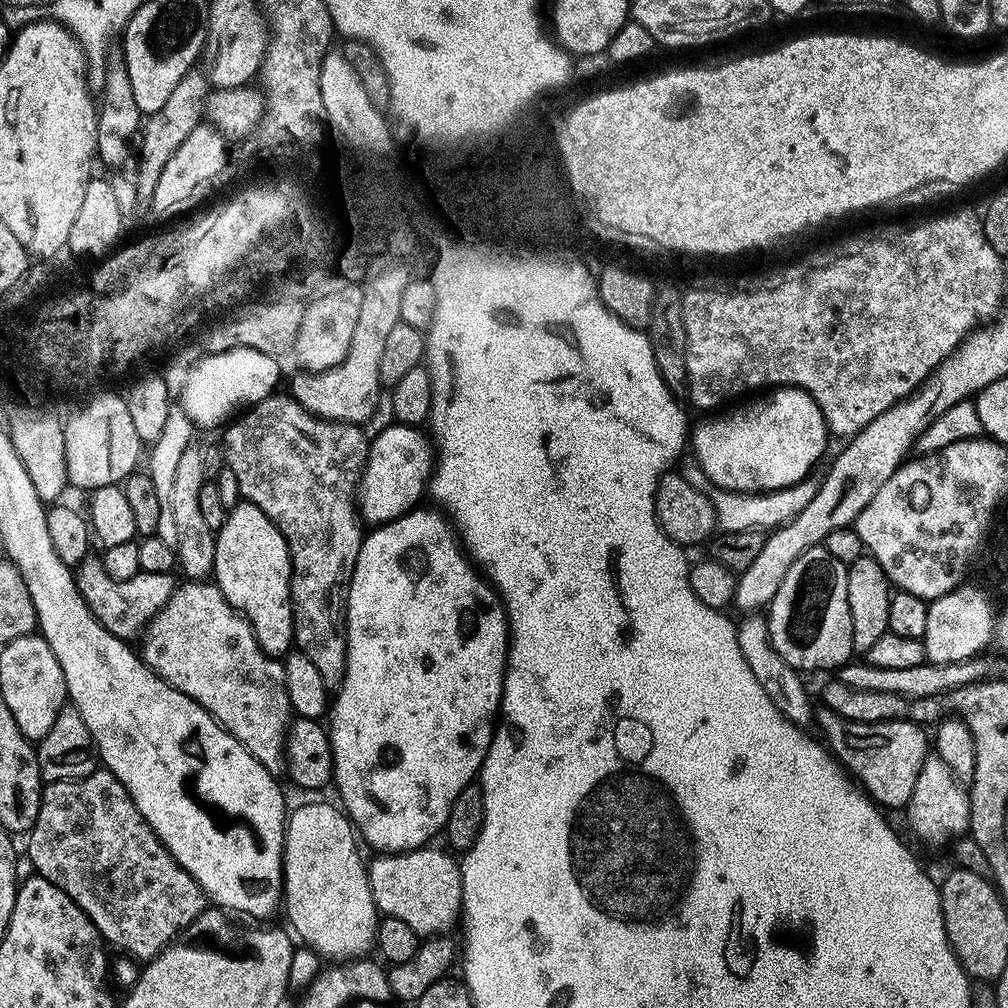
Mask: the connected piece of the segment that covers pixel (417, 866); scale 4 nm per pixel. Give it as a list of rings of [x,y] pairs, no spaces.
[[[425,846],[416,848],[413,852],[397,852],[395,854],[380,854],[376,861],[367,865],[368,881],[372,897],[376,903],[377,913],[385,917],[393,916],[401,919],[410,926],[410,930],[416,932],[420,938],[431,938],[449,931],[452,923],[459,921],[462,916],[462,901],[464,898],[464,887],[460,884],[460,864],[452,861],[447,856],[449,853],[443,847]]]

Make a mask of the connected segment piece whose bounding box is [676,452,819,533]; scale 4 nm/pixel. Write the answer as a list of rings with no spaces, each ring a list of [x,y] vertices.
[[[691,452],[683,453],[676,464],[676,471],[686,479],[694,490],[706,494],[715,506],[716,525],[719,531],[741,532],[746,529],[770,530],[787,523],[806,508],[807,503],[814,498],[819,488],[819,479],[814,476],[804,477],[798,483],[788,488],[780,488],[774,492],[748,493],[728,491],[710,482],[701,464]]]

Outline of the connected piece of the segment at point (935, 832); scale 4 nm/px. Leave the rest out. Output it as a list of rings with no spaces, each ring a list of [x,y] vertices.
[[[934,754],[929,755],[918,770],[918,782],[914,782],[914,794],[910,794],[908,799],[907,812],[913,834],[932,848],[940,848],[950,843],[955,836],[965,835],[970,826],[970,802],[965,785],[955,780]]]

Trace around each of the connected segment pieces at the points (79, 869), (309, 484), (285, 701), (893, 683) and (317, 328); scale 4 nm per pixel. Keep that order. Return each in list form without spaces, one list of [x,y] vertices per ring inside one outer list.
[[[97,770],[81,780],[53,780],[45,783],[40,793],[38,818],[34,822],[31,832],[27,833],[26,840],[28,840],[26,855],[35,868],[35,875],[46,878],[46,882],[54,882],[54,886],[58,886],[58,890],[66,893],[88,915],[101,941],[108,946],[113,944],[118,951],[133,956],[133,958],[128,957],[133,961],[147,962],[153,960],[163,948],[167,948],[169,944],[173,943],[206,911],[206,897],[204,891],[198,886],[198,882],[168,853],[163,842],[152,833],[150,825],[142,818],[139,810],[132,805],[132,799],[126,790],[126,786],[122,786],[122,782],[113,772]]]
[[[280,395],[267,396],[262,402],[251,405],[223,429],[223,463],[234,472],[240,496],[247,503],[258,506],[258,510],[262,510],[262,514],[266,514],[284,535],[292,559],[290,594],[295,647],[314,662],[318,674],[322,674],[322,682],[336,686],[344,677],[346,666],[350,578],[354,574],[360,543],[366,535],[356,506],[356,487],[364,473],[370,436],[363,432],[365,429],[361,425],[321,420],[291,395]]]
[[[190,580],[177,586],[172,592],[172,597],[166,602],[166,606],[162,606],[162,610],[158,610],[158,614],[144,629],[142,633],[143,640],[144,652],[142,651],[142,659],[151,672],[156,673],[161,680],[166,681],[170,686],[174,686],[174,690],[178,690],[182,694],[186,694],[194,702],[198,702],[198,706],[206,709],[215,718],[216,723],[221,724],[231,736],[238,738],[238,742],[242,742],[242,746],[246,746],[246,750],[250,750],[250,754],[254,754],[254,758],[258,758],[258,762],[262,762],[262,766],[266,766],[269,772],[276,774],[279,773],[279,768],[281,771],[285,767],[284,737],[288,735],[288,725],[293,719],[294,713],[284,686],[283,663],[279,659],[267,656],[260,649],[248,621],[235,608],[230,606],[230,602],[226,602],[226,598],[220,593],[220,587],[215,582]]]
[[[978,654],[968,660],[959,660],[957,663],[929,664],[927,662],[909,669],[887,670],[874,667],[867,662],[849,662],[837,669],[836,678],[843,684],[854,689],[878,690],[879,692],[898,693],[911,699],[918,697],[940,696],[962,685],[974,684],[978,681],[997,677],[1001,672],[999,664],[987,654]]]
[[[347,286],[334,294],[311,301],[305,307],[294,349],[294,357],[303,371],[325,372],[344,361],[354,338],[354,326],[358,326],[358,314],[362,314],[363,297],[363,287]]]

